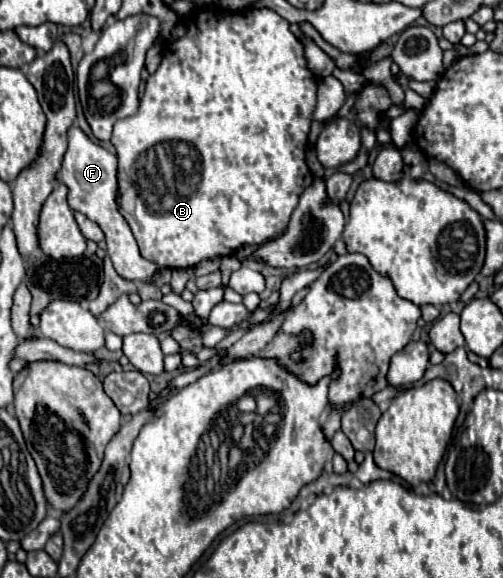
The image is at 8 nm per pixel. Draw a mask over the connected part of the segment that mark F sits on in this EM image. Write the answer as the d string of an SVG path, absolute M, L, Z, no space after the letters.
M72 126L68 130L68 150L62 160L62 168L58 174L58 180L68 186L68 204L72 210L86 214L90 220L94 220L102 232L106 234L108 242L108 256L116 268L116 272L132 282L144 282L154 284L160 268L152 264L150 260L144 260L138 252L136 240L128 228L128 222L118 210L116 196L118 196L118 178L116 178L116 156L104 150L102 146L94 144L78 126Z

